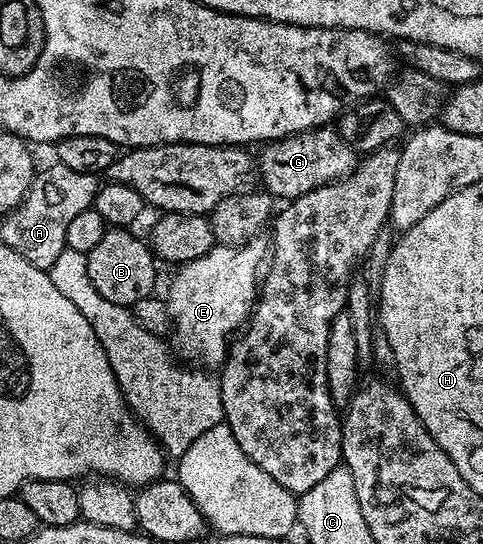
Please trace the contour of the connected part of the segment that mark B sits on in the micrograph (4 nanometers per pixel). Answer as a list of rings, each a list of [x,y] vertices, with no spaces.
[[[111,228],[93,246],[93,250],[86,253],[90,281],[97,288],[102,297],[110,302],[133,306],[141,302],[141,298],[152,295],[155,288],[155,264],[157,257],[148,241],[134,236],[127,228]]]

